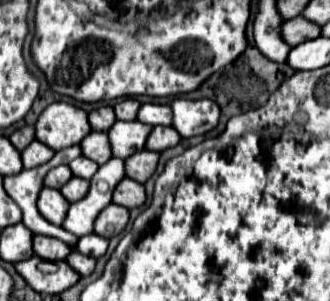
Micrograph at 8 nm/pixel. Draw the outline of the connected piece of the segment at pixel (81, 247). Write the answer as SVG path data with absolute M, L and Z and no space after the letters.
M89 233L89 235L83 235L77 243L77 251L83 253L83 255L89 255L89 257L101 257L105 251L107 251L107 245L109 241L97 233Z

